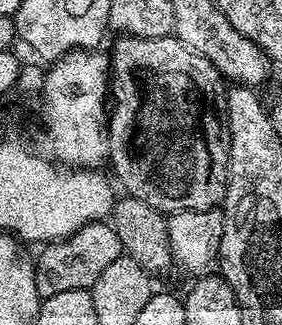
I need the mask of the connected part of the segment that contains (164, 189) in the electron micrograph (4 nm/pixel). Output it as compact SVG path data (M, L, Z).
M175 34L166 37L134 37L120 35L110 50L110 114L108 120L108 157L116 179L127 194L138 201L146 201L155 211L211 211L224 202L224 190L228 188L228 145L226 142L226 80L223 75L194 49L190 49Z

